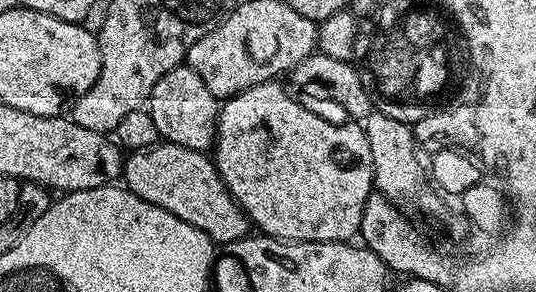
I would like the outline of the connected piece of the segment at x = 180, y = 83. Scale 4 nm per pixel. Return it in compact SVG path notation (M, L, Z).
M186 64L170 68L158 84L154 84L154 92L150 92L146 107L150 120L154 120L161 139L178 144L182 148L191 150L203 150L205 152L213 149L216 141L216 117L220 114L218 100L202 84L202 76L194 72Z

